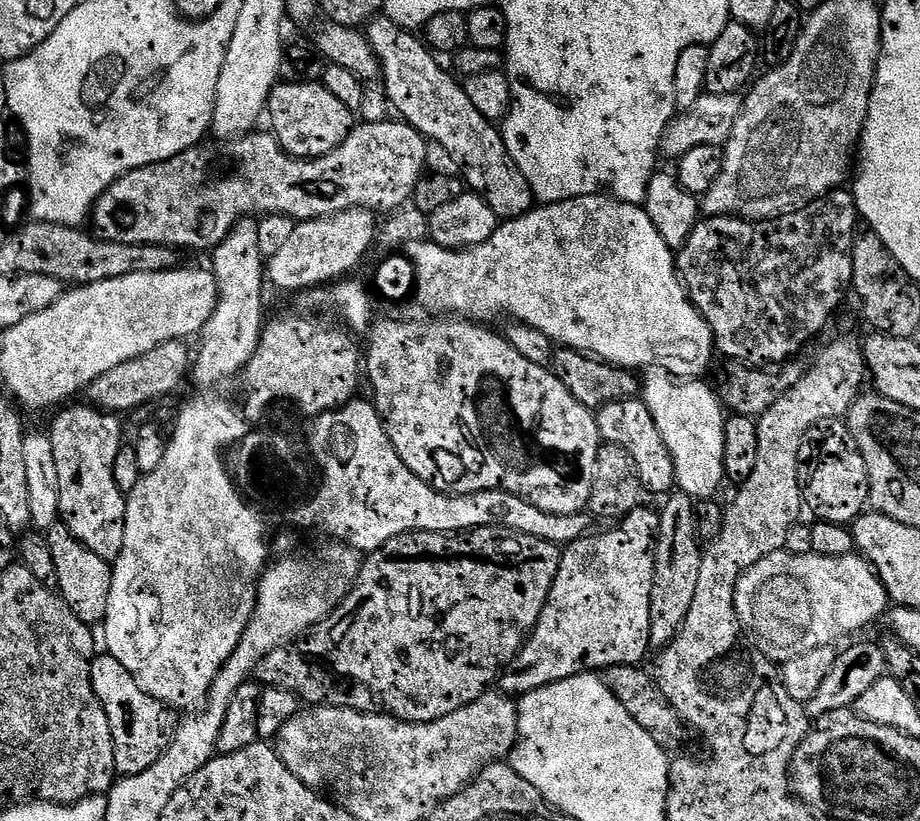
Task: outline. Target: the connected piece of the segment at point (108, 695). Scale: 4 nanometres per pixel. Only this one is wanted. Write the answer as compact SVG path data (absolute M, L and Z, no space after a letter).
M107 654L97 655L92 661L90 678L94 694L105 708L110 722L116 772L123 777L148 770L171 742L178 723L177 713L169 705L155 700L150 693L144 691L130 674L130 670L126 670L126 666L118 662L118 658Z

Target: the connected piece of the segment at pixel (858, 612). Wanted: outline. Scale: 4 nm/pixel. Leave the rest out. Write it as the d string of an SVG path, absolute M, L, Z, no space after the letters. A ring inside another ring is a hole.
M811 550L788 551L775 552L750 566L750 570L744 573L746 582L738 582L736 590L738 598L760 596L760 620L756 618L754 624L760 624L762 636L776 640L776 645L785 657L793 658L806 651L827 649L827 644L832 644L851 632L862 631L867 624L874 623L887 608L890 608L888 591L884 589L884 583L863 556L820 556Z

